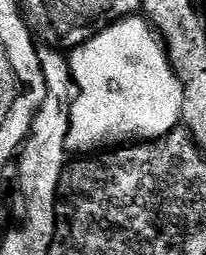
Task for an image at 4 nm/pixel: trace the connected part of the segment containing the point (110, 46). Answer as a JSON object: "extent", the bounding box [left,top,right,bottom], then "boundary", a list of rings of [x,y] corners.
{"extent":[67,16,182,156],"boundary":[[[142,16],[115,20],[106,30],[73,47],[68,61],[76,93],[71,104],[67,151],[86,156],[131,140],[170,134],[182,121],[182,86],[163,45]]]}

